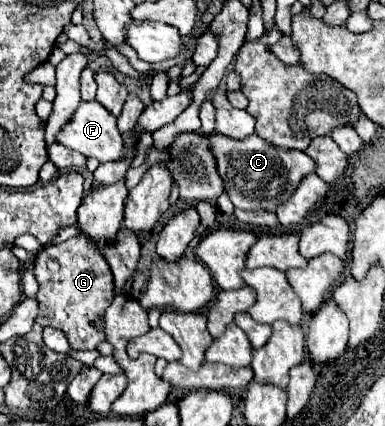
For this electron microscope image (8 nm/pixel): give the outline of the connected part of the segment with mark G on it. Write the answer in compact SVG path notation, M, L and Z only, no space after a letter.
M86 236L68 238L56 246L44 246L36 254L34 276L38 280L36 300L40 306L36 322L62 330L74 350L94 350L104 336L104 310L114 300L114 278L100 248L94 248Z

